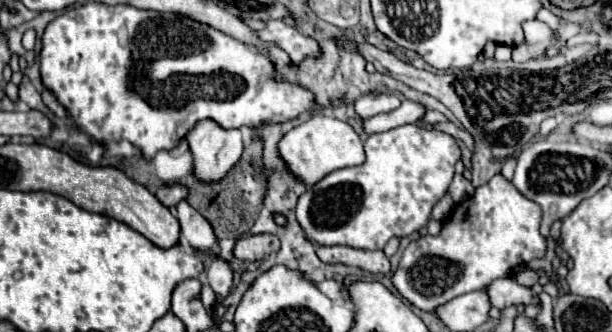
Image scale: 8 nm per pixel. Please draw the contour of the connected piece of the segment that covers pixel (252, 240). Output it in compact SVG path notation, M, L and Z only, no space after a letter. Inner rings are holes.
M249 234L237 240L235 244L235 258L243 260L243 262L253 262L253 260L261 260L271 252L279 250L279 240L273 234Z

